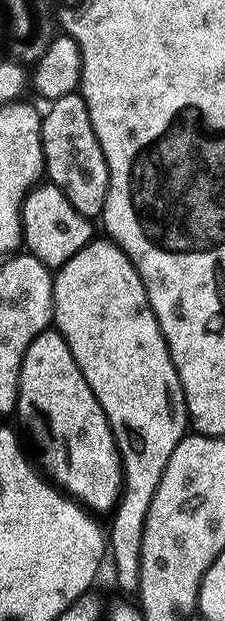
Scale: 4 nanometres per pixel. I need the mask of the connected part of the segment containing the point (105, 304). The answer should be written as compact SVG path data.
M95 239L71 263L56 270L53 279L53 320L56 332L67 339L83 379L95 391L95 399L103 407L111 423L111 431L121 452L121 468L125 471L125 488L115 512L112 514L113 530L107 533L107 545L111 550L111 565L117 568L117 585L125 593L141 592L141 560L143 559L143 535L147 527L147 515L151 503L163 483L163 471L175 455L175 447L190 432L189 408L183 391L183 383L177 374L171 351L165 342L159 319L151 307L147 287L139 275L137 265L113 241Z

